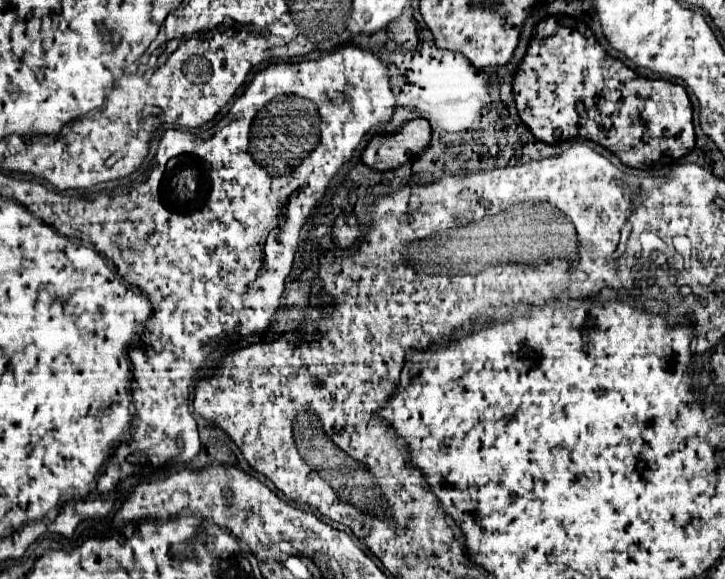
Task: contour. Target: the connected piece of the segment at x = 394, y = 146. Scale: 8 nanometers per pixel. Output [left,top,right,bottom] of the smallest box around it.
[361,119,429,171]

